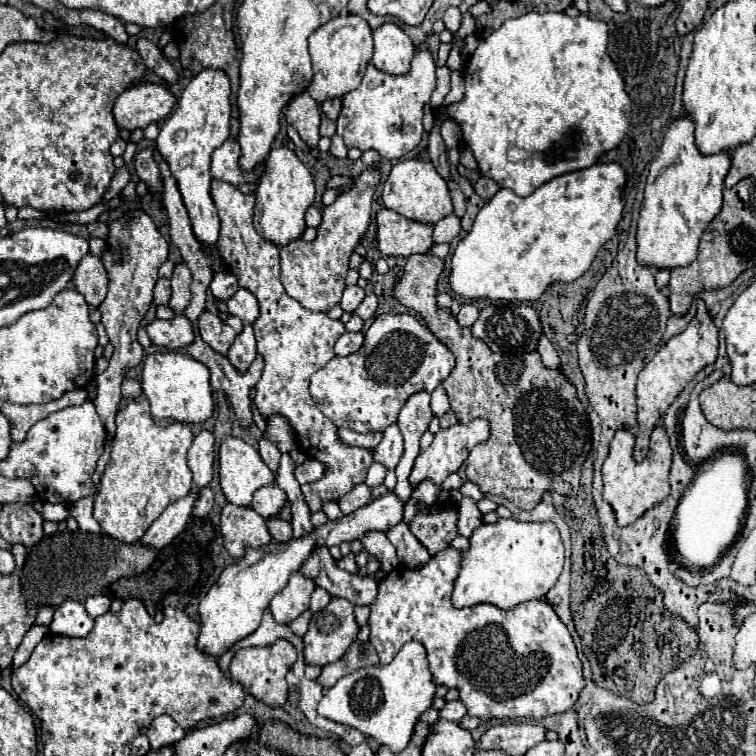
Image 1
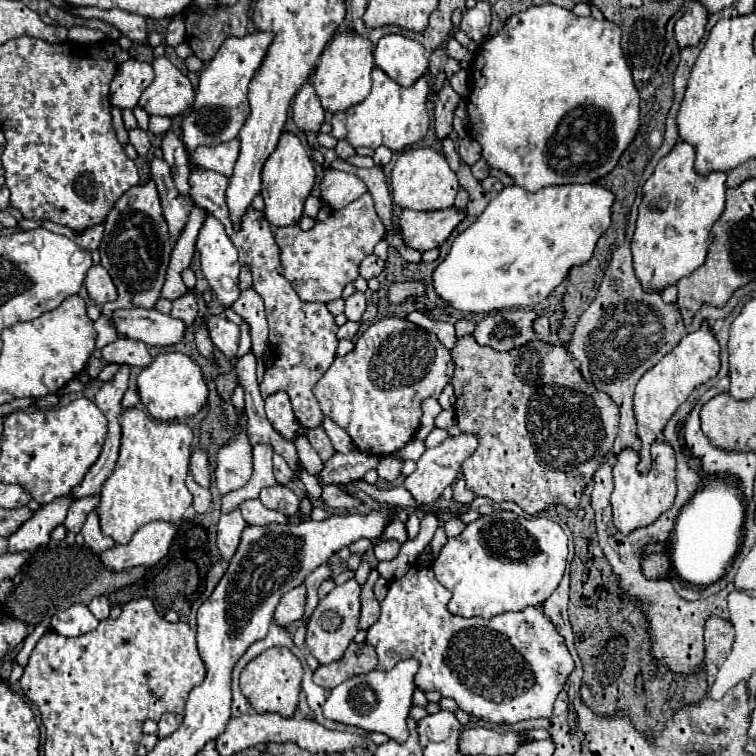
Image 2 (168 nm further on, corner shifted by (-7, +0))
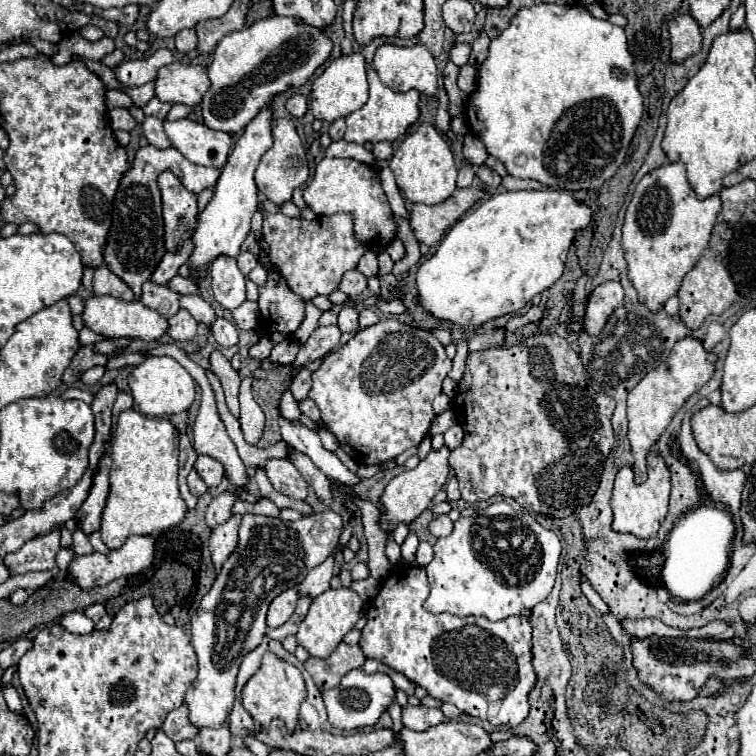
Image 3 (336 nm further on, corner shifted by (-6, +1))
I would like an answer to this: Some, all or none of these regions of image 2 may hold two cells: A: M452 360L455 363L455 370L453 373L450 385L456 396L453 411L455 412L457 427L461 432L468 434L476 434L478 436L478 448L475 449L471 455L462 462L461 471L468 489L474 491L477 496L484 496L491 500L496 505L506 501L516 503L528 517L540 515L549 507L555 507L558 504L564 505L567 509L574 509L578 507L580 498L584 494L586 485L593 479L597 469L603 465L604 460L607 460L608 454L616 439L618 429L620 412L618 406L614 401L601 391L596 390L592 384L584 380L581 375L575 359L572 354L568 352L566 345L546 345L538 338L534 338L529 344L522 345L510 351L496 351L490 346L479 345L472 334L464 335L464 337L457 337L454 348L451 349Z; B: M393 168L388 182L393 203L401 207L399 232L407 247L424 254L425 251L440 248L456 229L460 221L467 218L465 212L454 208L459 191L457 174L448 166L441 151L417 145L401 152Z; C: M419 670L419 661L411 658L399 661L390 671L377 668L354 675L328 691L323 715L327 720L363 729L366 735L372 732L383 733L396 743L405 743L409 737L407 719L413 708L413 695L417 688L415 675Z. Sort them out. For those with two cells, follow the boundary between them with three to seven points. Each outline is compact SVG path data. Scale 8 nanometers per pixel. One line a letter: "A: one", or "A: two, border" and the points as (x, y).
A: one
B: two, border (452, 206), (441, 210), (415, 210), (411, 208), (403, 210)
C: one

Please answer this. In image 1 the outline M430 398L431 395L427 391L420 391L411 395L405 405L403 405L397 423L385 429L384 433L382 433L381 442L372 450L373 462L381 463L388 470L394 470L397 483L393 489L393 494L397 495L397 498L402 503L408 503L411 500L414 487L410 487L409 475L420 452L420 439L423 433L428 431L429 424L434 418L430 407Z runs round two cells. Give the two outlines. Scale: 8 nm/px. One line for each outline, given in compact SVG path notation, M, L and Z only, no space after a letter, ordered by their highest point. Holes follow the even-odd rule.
M420 391L411 395L405 405L403 405L396 425L401 430L404 439L404 452L394 470L397 483L393 489L393 494L402 503L411 500L414 487L410 487L409 475L413 470L413 464L420 452L420 439L428 431L429 424L434 418L430 407L430 393Z
M396 424L385 429L381 442L374 447L372 452L373 462L381 463L388 470L395 470L404 452L404 439Z

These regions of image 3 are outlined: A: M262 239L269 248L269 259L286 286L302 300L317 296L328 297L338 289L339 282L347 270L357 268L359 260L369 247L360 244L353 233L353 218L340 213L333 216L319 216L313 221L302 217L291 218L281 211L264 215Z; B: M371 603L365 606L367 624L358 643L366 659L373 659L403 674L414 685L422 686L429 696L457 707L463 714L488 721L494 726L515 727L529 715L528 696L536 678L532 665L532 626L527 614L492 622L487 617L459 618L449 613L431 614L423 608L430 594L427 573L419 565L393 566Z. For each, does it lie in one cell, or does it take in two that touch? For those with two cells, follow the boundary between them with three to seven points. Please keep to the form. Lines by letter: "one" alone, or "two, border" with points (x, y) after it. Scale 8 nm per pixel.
A: one
B: one

